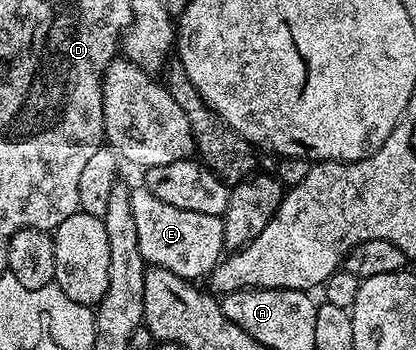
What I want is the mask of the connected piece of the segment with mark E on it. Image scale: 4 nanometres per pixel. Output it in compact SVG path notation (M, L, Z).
M134 189L130 193L130 205L132 209L132 221L136 225L136 241L138 252L143 260L151 267L163 267L176 273L181 279L198 281L198 278L209 276L210 272L218 266L224 255L222 242L224 241L224 229L219 216L208 213L188 213L188 209L176 209L176 205L164 205L160 197L152 197L145 189Z

